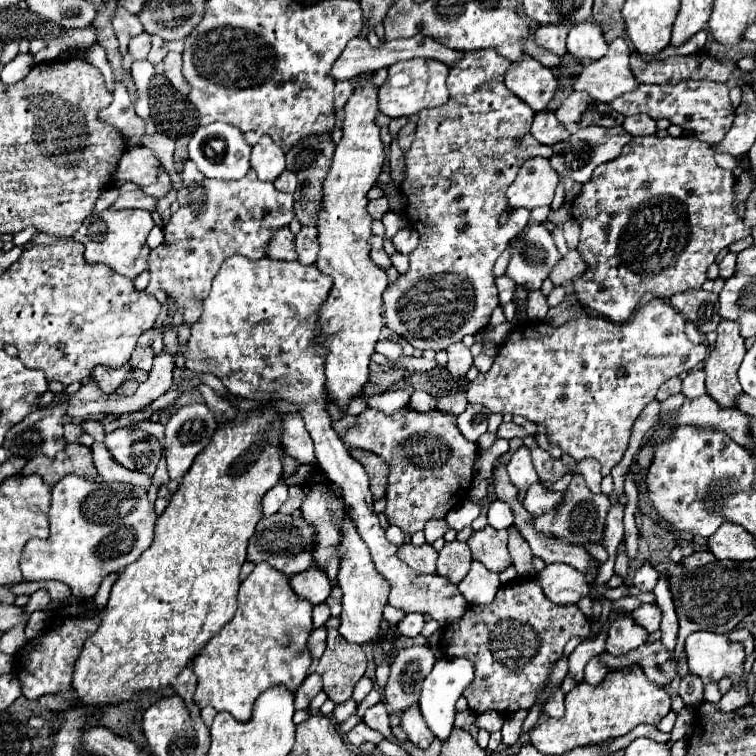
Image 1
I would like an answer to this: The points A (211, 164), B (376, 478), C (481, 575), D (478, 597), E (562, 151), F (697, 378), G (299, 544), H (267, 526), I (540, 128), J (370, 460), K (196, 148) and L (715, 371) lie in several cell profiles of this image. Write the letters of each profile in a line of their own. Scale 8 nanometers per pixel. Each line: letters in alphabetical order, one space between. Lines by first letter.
A K
B J
C D
E
F
G H
I
L

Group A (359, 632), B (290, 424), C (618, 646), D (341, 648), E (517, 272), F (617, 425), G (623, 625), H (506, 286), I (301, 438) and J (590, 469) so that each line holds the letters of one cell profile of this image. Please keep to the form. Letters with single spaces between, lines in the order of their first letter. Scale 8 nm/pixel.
A
B I
C G
D
E
F
H
J

